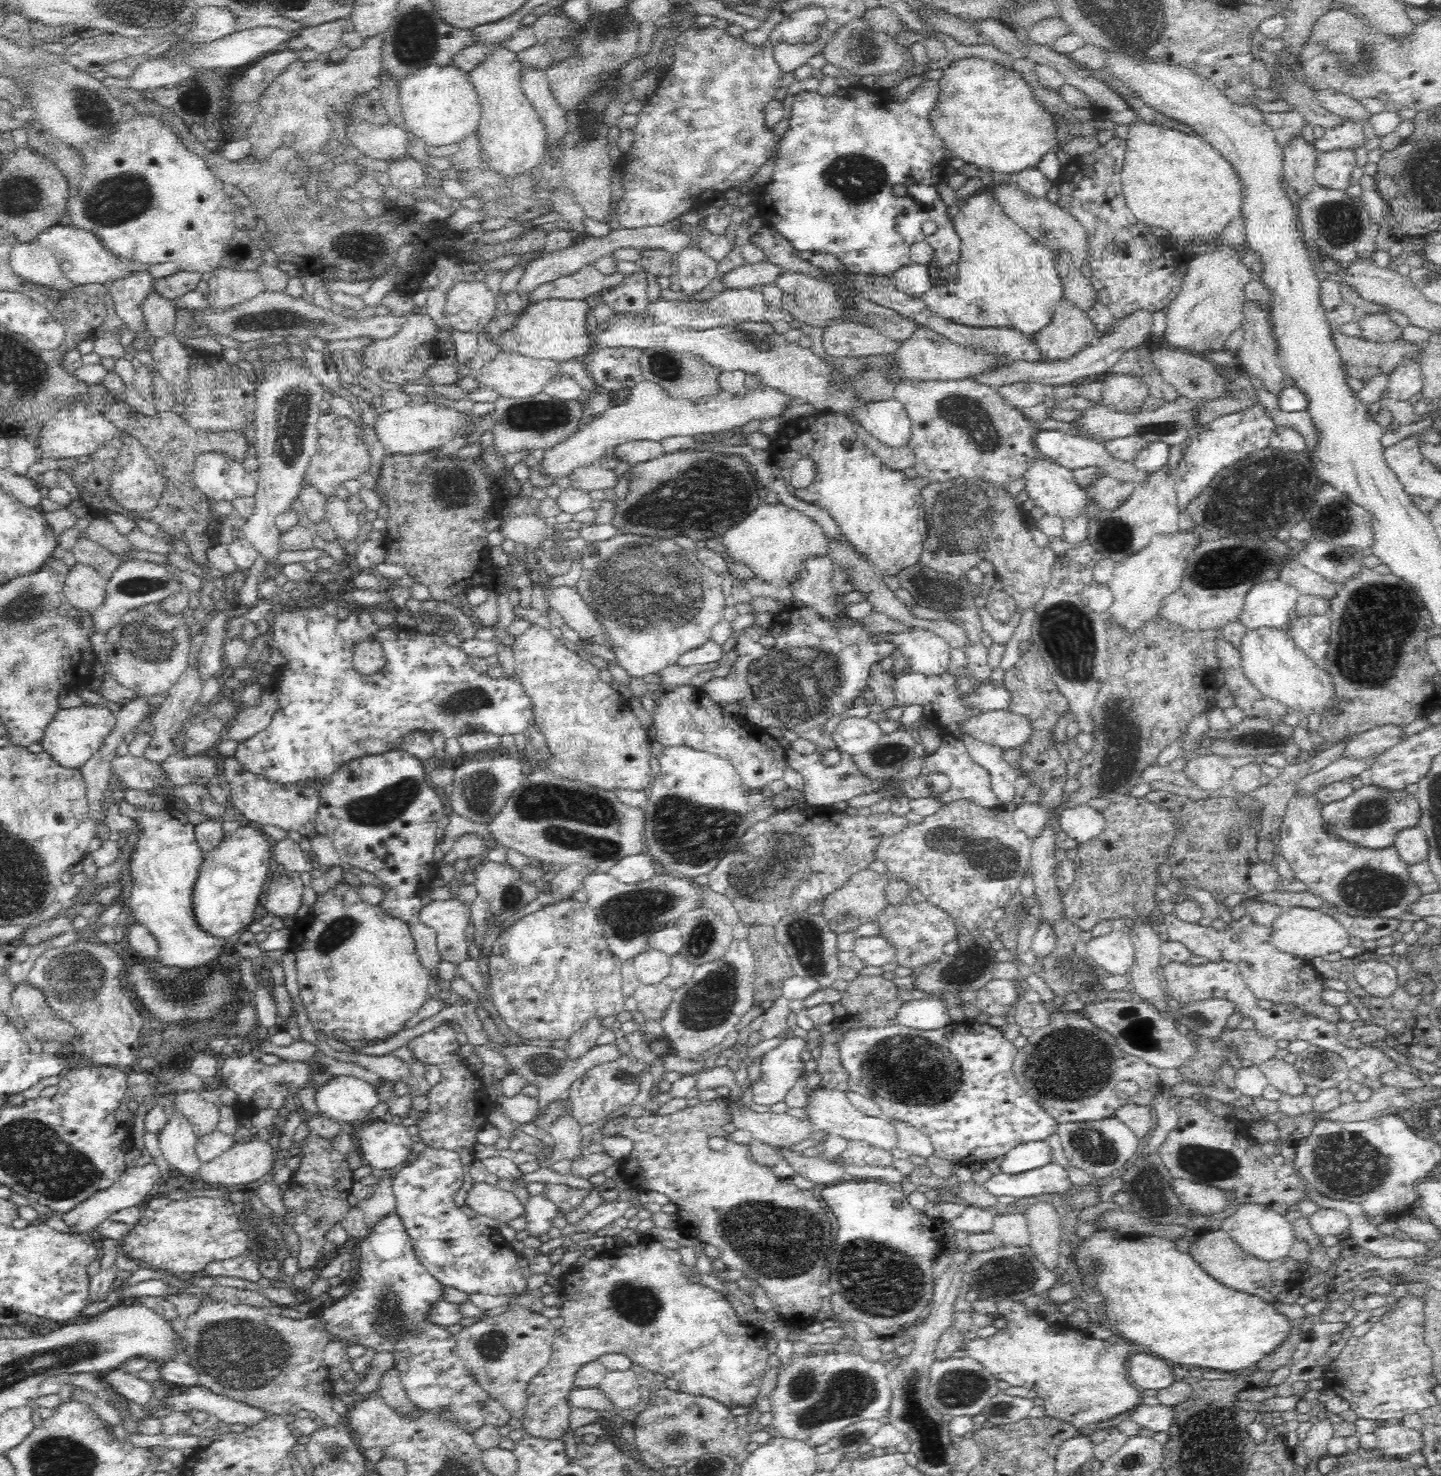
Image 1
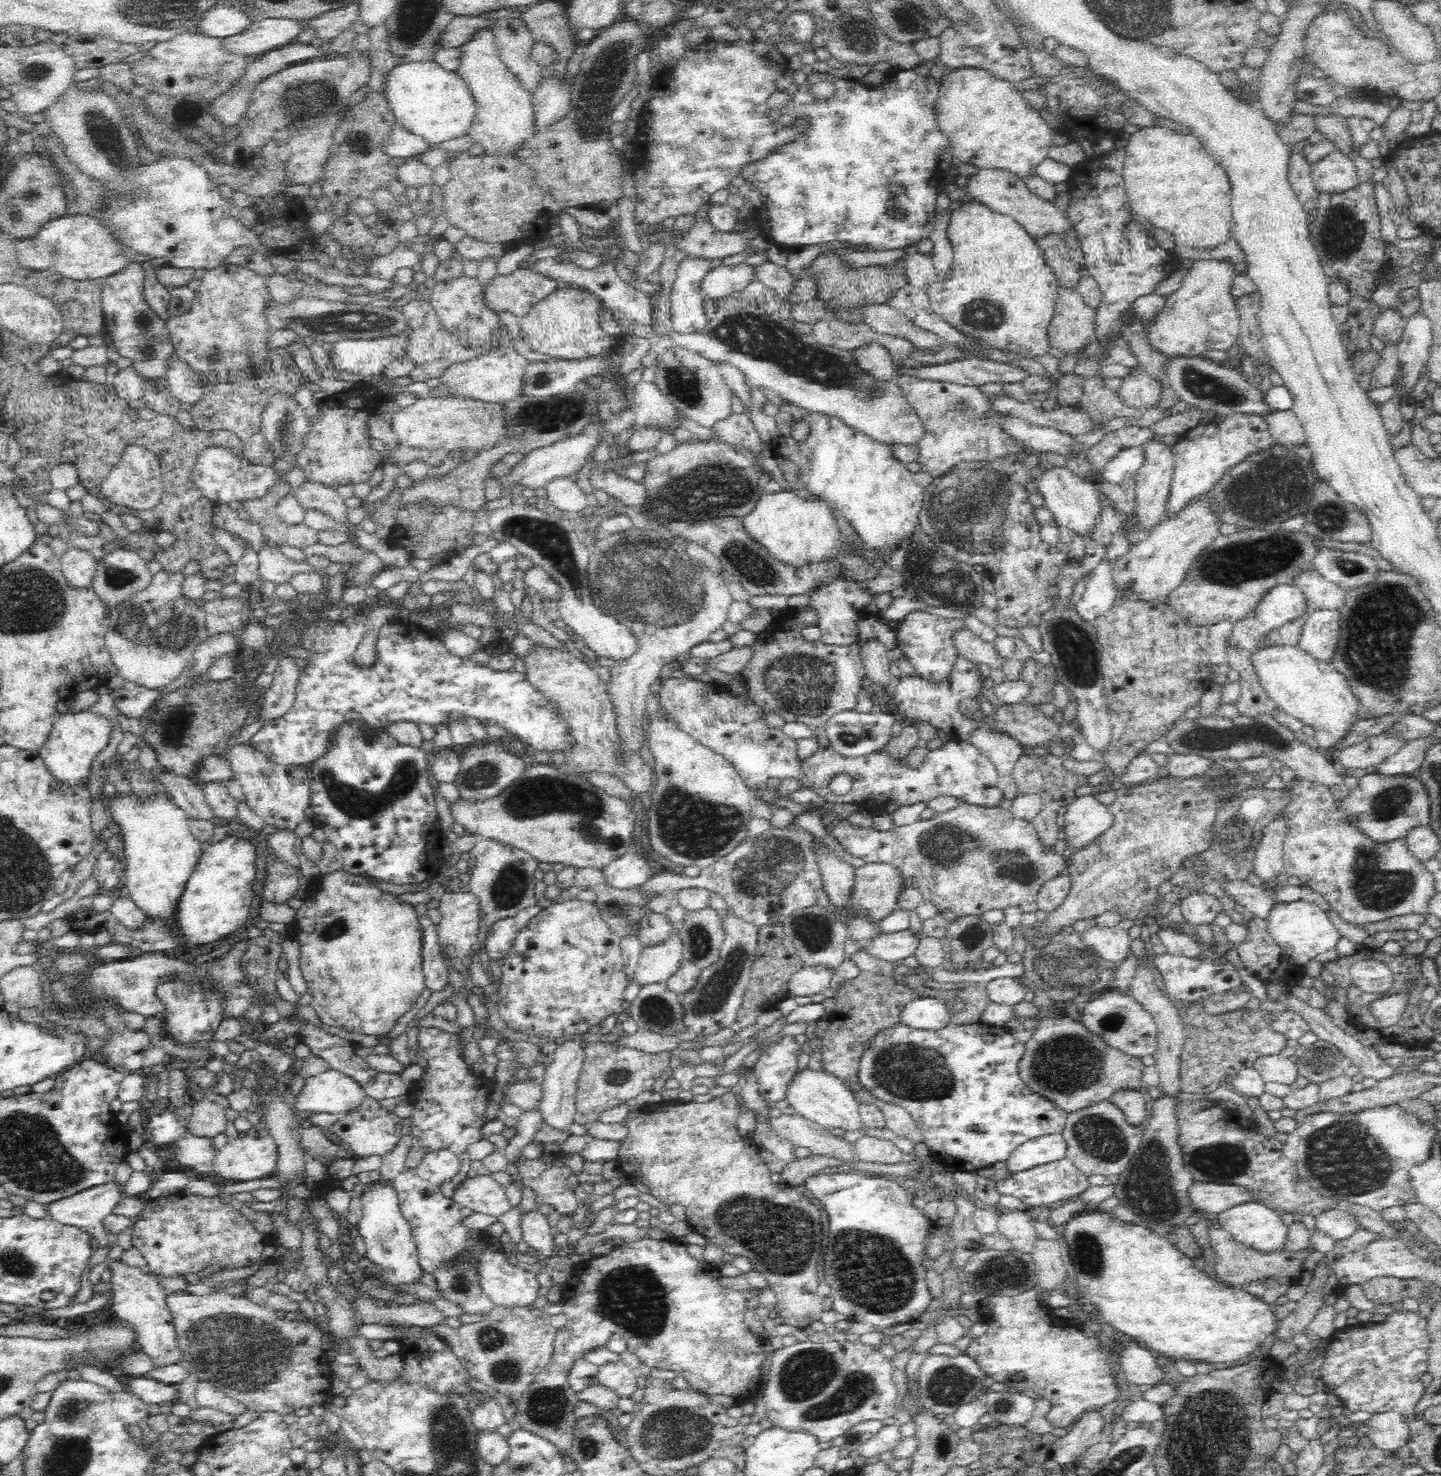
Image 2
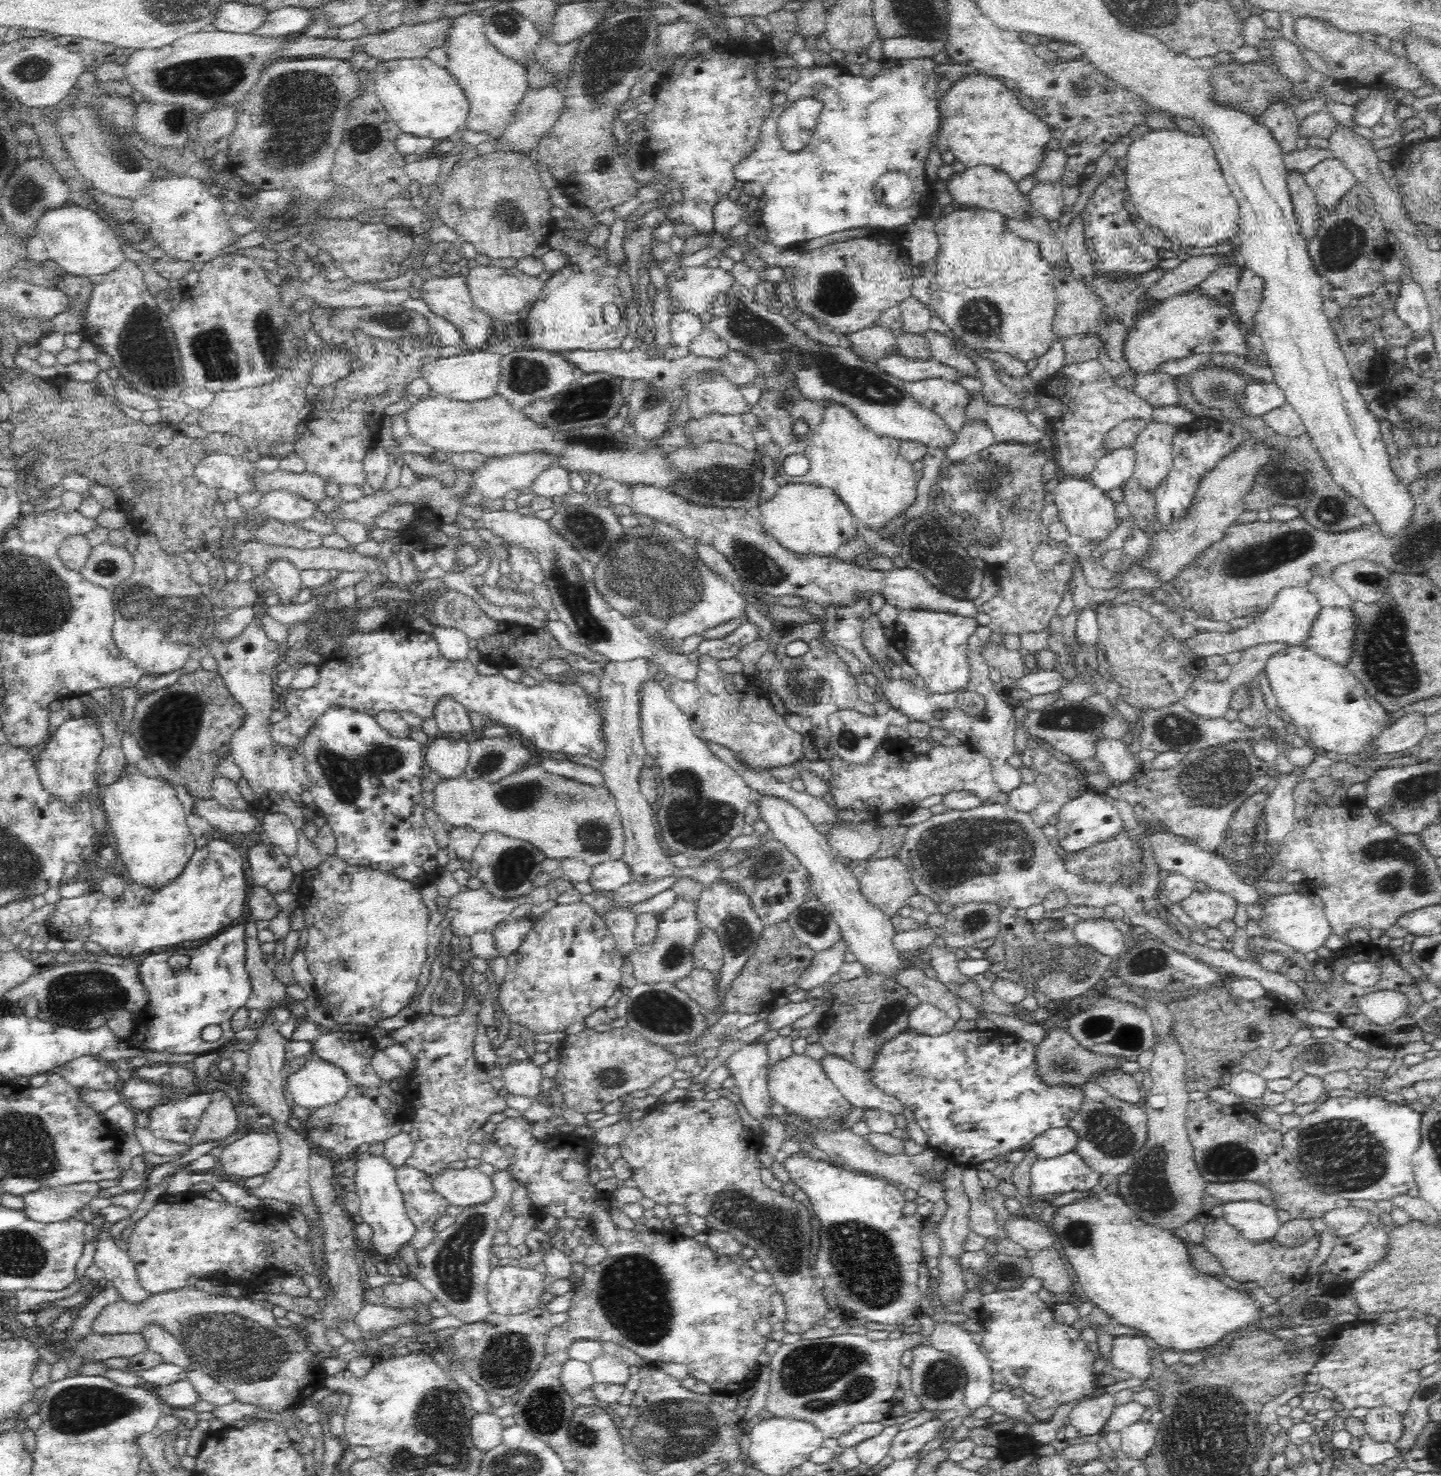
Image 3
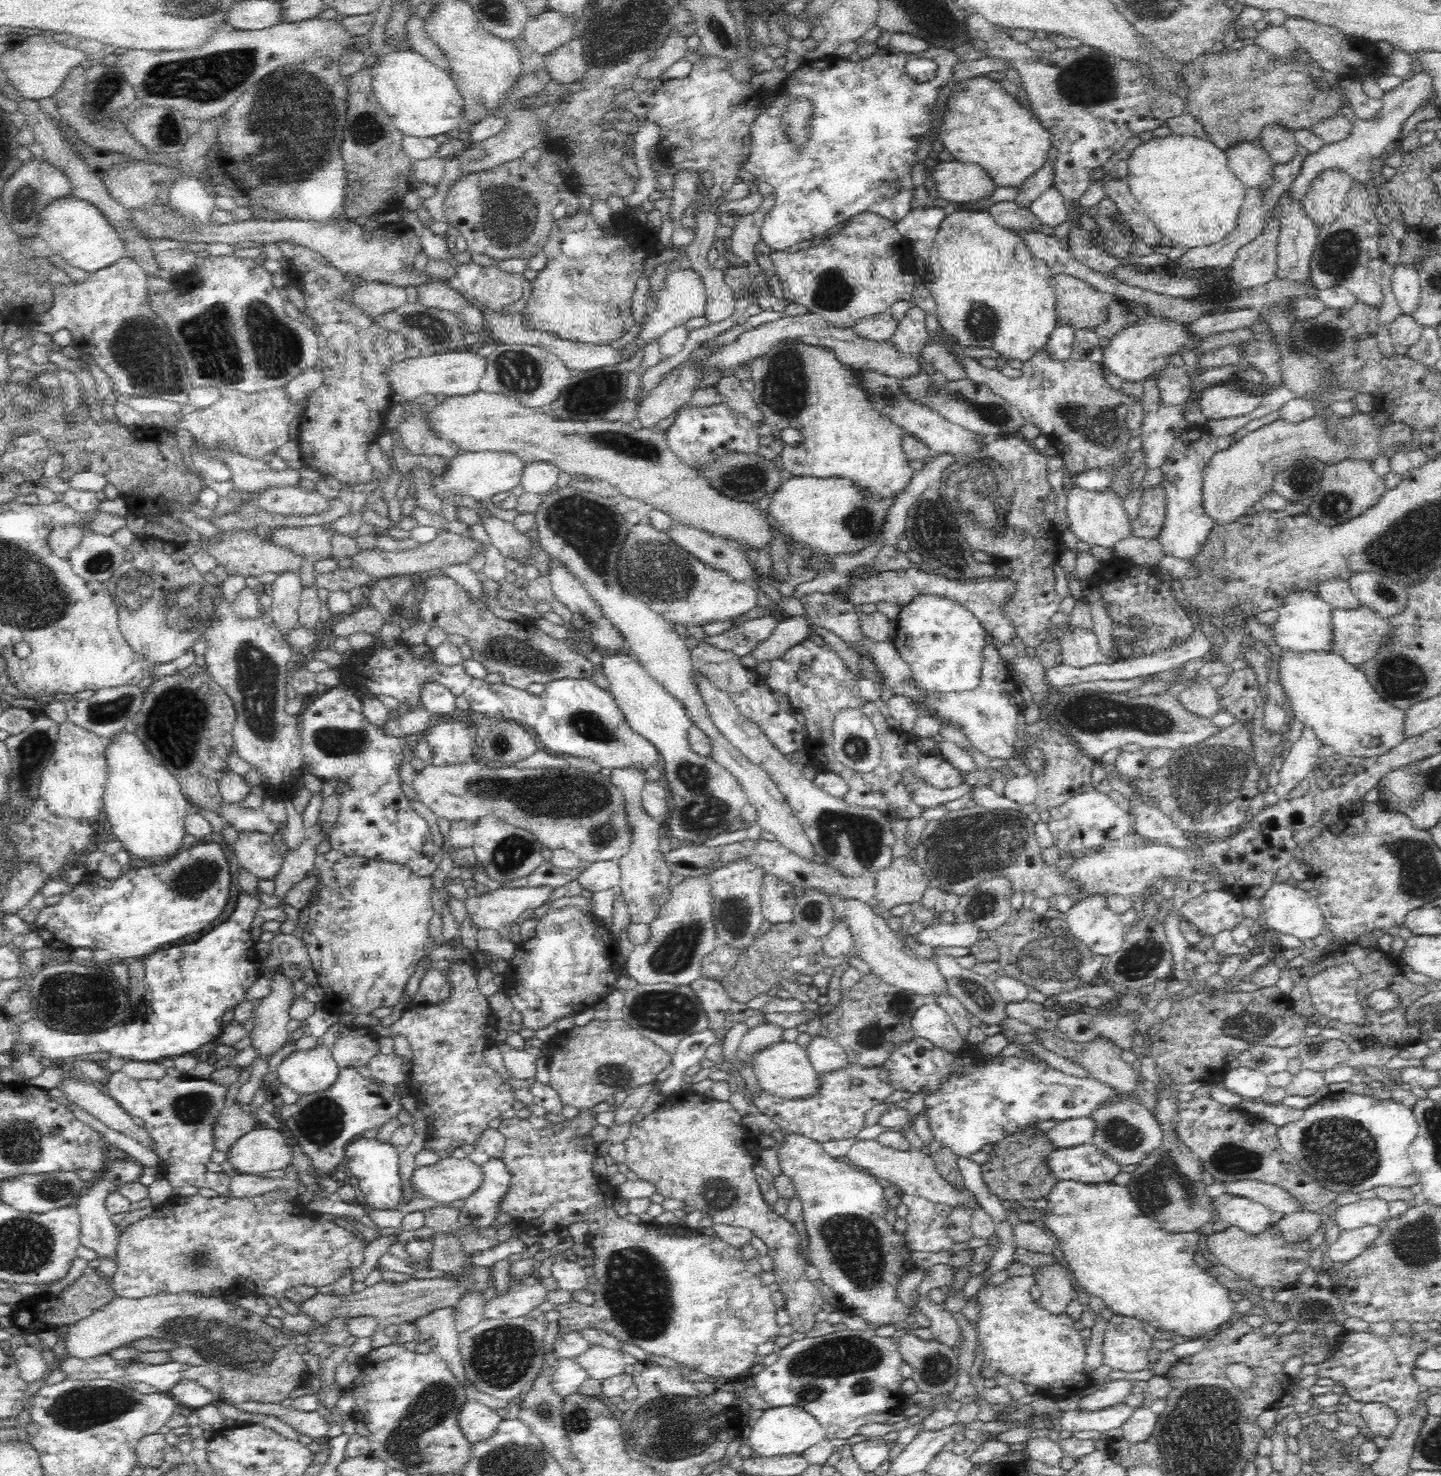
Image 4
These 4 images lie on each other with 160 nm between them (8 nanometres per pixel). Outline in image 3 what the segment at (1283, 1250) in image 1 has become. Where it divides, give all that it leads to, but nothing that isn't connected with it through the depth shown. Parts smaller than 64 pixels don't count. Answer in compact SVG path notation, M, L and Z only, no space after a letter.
M1246 1201L1222 1206L1225 1221L1250 1242L1260 1244L1274 1239L1281 1226L1277 1210L1272 1205Z

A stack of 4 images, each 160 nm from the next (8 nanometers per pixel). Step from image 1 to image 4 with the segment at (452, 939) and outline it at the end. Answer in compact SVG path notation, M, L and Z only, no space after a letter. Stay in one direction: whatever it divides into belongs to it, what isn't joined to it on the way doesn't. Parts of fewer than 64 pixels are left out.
M546 886L498 888L467 896L463 900L464 908L476 930L497 930L504 934L514 920L519 921L525 910L536 910L553 890Z

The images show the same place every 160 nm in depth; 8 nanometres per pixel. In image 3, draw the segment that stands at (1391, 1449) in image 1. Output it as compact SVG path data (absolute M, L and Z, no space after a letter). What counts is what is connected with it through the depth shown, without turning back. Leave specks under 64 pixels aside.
M1374 1407L1362 1418L1365 1433L1374 1442L1396 1444L1404 1436L1403 1413L1390 1407Z

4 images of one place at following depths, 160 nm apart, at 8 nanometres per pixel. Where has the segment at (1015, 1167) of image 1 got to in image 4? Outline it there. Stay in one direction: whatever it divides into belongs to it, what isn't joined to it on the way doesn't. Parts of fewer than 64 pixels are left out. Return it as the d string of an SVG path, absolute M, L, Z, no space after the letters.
M1076 1118L1067 1122L1060 1122L1045 1133L1047 1141L1053 1150L1062 1150L1089 1143L1093 1135L1094 1121L1090 1118Z

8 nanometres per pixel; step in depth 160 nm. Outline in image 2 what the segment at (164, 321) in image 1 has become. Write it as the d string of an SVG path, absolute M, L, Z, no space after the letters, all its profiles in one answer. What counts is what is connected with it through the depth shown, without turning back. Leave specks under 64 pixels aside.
M149 261L142 262L141 265L145 270L144 301L162 320L167 321L170 318L168 304L173 297L170 295L170 289L160 284L157 271Z

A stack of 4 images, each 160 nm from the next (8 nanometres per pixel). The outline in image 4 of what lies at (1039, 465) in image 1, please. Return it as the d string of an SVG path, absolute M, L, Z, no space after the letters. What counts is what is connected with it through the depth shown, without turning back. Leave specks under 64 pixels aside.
M1078 485L1070 488L1067 493L1067 518L1070 520L1070 530L1078 540L1090 547L1103 546L1110 549L1132 535L1131 521L1128 518L1123 500L1123 497L1118 496L1112 490L1090 491Z

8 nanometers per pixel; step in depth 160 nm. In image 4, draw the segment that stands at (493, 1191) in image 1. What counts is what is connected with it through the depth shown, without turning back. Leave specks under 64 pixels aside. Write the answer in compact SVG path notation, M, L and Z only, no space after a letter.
M446 1157L430 1165L417 1167L411 1181L420 1192L444 1206L460 1202L478 1192L484 1180L483 1170L467 1157Z

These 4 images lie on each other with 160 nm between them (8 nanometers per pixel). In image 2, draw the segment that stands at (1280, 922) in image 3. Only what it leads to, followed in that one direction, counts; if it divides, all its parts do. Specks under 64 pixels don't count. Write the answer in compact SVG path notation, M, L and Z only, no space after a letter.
M1276 902L1266 918L1267 931L1272 940L1288 955L1290 963L1302 966L1314 960L1318 954L1336 948L1340 931L1328 912L1309 902Z

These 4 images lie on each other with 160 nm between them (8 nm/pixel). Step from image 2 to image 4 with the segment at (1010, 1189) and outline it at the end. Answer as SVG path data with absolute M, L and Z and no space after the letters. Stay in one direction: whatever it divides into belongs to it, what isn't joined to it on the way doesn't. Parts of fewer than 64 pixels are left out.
M1090 1142L1053 1150L1045 1156L1045 1166L1049 1176L1056 1182L1100 1184L1112 1181L1120 1172L1120 1166L1105 1158Z

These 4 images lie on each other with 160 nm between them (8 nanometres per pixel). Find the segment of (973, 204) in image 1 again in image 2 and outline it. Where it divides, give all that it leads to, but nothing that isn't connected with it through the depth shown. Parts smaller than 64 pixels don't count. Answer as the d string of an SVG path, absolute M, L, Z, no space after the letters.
M963 200L963 204L953 210L947 226L947 237L953 250L951 277L937 280L927 290L934 312L962 333L992 347L1030 358L1050 352L1047 326L1052 320L1061 284L1045 261L1036 238L1013 218L998 214L983 202L974 200Z

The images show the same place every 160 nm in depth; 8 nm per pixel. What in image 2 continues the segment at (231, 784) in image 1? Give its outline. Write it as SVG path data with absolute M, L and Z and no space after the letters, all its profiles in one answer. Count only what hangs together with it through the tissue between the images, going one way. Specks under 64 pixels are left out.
M247 744L230 747L226 753L233 778L240 784L244 800L254 814L258 814L266 824L274 826L276 829L294 830L296 826L304 820L304 810L308 810L311 805L311 781L309 769L304 766L278 766L268 762L261 752L252 750Z

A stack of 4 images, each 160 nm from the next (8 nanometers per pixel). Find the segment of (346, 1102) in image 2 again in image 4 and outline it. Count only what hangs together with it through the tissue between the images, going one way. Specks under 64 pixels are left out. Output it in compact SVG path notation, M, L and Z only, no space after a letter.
M326 1046L296 1050L277 1068L278 1082L299 1097L318 1095L330 1090L340 1076L341 1068Z

